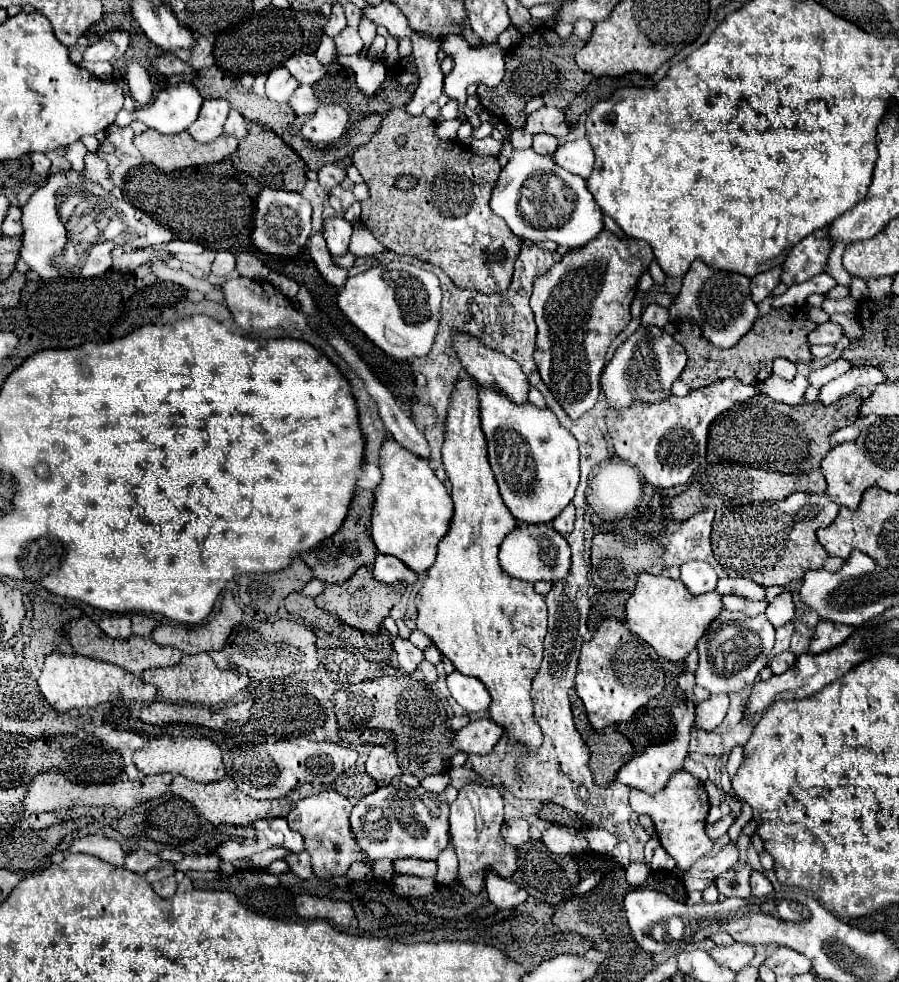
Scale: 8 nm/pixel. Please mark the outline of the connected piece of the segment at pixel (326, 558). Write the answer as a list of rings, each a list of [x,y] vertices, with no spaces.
[[[359,489],[355,493],[355,497],[353,497],[349,517],[345,519],[341,529],[335,535],[331,535],[329,539],[321,541],[315,549],[311,549],[307,553],[301,553],[301,559],[311,567],[315,577],[321,579],[323,583],[343,583],[359,567],[371,565],[375,561],[379,551],[375,549],[375,543],[371,541],[371,507],[373,507],[373,501],[375,501],[375,493],[373,491]]]

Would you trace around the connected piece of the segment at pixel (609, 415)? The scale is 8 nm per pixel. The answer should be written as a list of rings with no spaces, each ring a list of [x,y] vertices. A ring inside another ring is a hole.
[[[723,379],[711,387],[691,389],[685,397],[671,395],[667,401],[659,403],[635,401],[635,405],[629,405],[627,409],[607,409],[605,421],[617,457],[635,465],[651,485],[675,487],[685,483],[707,457],[707,435],[711,433],[711,425],[715,425],[715,417],[743,401],[751,401],[757,393],[761,391],[755,385],[743,385],[737,379]]]

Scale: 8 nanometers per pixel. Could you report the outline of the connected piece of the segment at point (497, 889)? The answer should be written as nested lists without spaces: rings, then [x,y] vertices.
[[[485,877],[485,889],[489,895],[489,901],[499,909],[513,909],[527,899],[527,891],[521,889],[517,883],[503,879],[503,877]]]

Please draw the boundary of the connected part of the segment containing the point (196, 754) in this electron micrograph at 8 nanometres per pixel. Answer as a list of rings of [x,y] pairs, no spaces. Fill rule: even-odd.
[[[153,737],[145,743],[143,749],[135,751],[133,763],[145,775],[159,775],[159,773],[173,773],[183,775],[193,781],[219,781],[225,777],[225,767],[221,761],[221,749],[205,739],[205,737]]]

